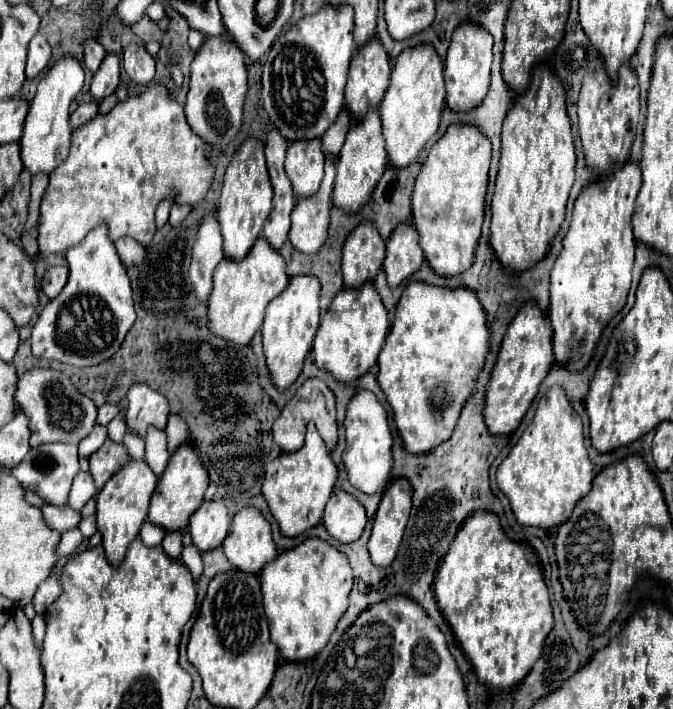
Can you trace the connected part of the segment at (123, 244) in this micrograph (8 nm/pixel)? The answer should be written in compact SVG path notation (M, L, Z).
M120 238L120 242L114 244L116 246L116 254L120 258L120 262L130 268L130 266L138 266L140 262L144 262L144 254L146 250L132 238Z

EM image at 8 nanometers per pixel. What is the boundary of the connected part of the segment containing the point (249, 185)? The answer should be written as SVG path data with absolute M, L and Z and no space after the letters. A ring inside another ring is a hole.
M248 138L240 150L232 156L222 184L222 194L218 202L218 222L224 238L224 254L232 260L240 260L248 254L252 244L262 232L262 226L272 208L272 184L266 170L264 144L256 138Z

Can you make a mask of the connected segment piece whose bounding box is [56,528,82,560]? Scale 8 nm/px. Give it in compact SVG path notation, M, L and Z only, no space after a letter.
M72 528L72 530L64 532L62 538L60 538L60 546L58 546L60 552L56 552L58 554L58 560L60 558L66 558L68 554L72 554L80 546L80 542L82 542L82 532L78 528Z

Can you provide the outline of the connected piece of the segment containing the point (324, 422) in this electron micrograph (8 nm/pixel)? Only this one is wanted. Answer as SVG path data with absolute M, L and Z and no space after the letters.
M308 378L298 392L294 394L294 398L282 408L282 414L276 418L274 426L272 426L272 434L276 444L284 450L284 452L294 452L302 446L304 440L304 432L306 432L306 424L314 422L322 440L326 442L328 450L334 448L336 440L338 440L338 426L336 426L336 406L334 406L334 394L332 390L326 386L324 380L320 378Z

